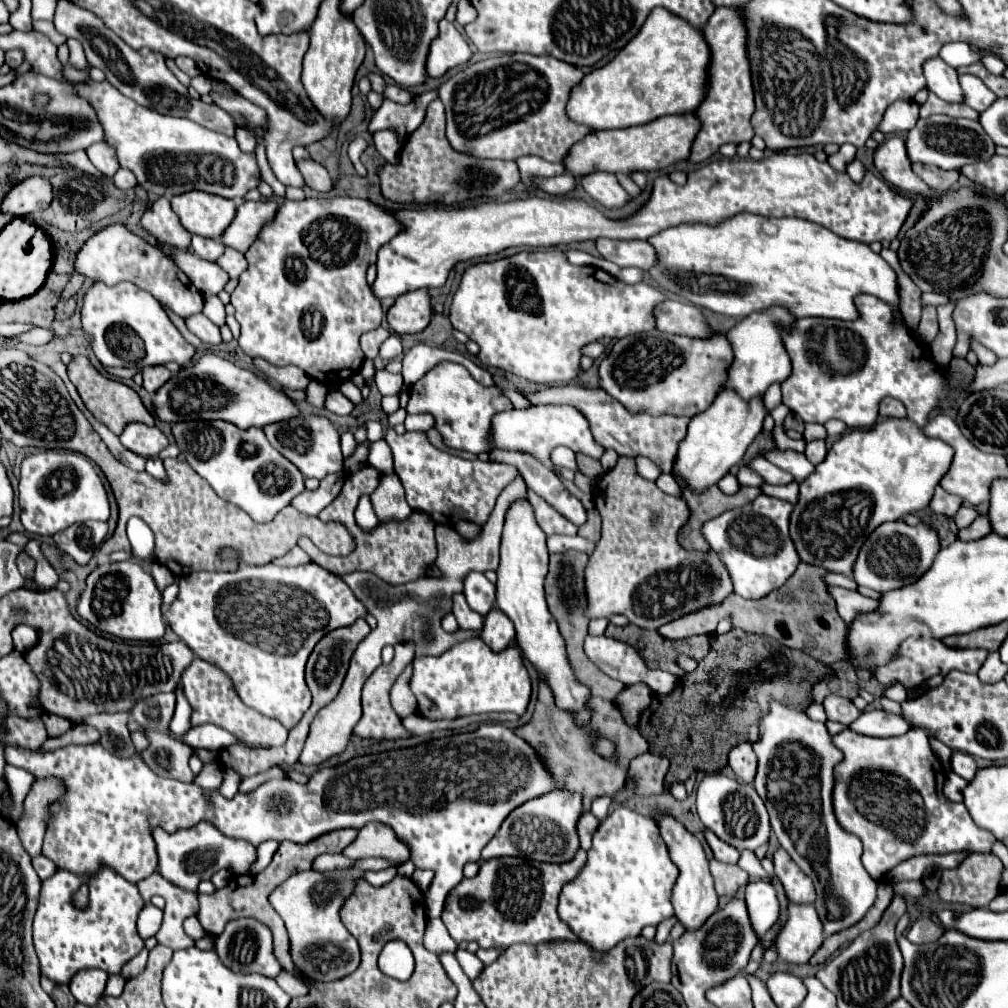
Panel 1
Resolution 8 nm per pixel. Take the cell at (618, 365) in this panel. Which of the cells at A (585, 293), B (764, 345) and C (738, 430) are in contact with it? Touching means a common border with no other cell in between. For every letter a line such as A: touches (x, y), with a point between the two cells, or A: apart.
A: touches (635, 334)
B: touches (733, 358)
C: touches (709, 404)

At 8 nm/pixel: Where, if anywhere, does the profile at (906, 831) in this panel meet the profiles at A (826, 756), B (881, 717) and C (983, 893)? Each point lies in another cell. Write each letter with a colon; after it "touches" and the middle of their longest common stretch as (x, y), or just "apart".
A: touches (836, 816)
B: touches (878, 737)
C: touches (979, 851)

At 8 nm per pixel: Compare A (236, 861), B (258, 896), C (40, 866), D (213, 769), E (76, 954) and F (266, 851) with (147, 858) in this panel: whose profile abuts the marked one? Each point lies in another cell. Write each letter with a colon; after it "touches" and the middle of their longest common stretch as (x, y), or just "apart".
A: touches (190, 827)
B: touches (319, 836)
C: touches (50, 859)
D: touches (204, 787)
E: touches (98, 868)
F: touches (269, 840)

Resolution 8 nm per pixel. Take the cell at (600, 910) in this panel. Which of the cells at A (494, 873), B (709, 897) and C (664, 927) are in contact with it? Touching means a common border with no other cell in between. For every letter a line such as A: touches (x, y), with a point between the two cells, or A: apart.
A: touches (558, 901)
B: touches (670, 860)
C: touches (664, 920)

